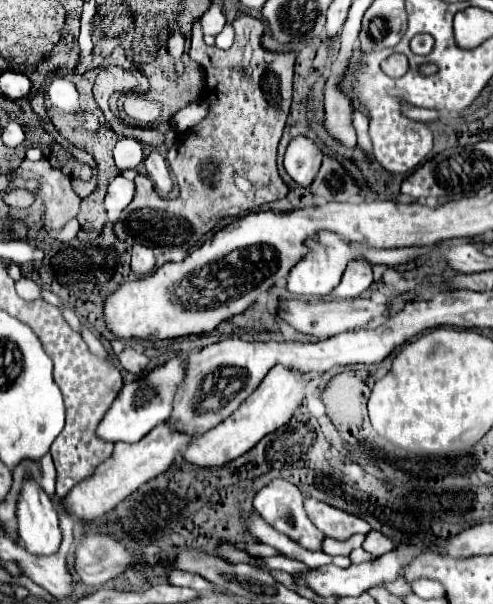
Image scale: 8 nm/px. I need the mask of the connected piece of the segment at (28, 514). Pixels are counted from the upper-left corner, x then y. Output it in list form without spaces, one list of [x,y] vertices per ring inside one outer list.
[[[25,475],[17,497],[17,533],[21,545],[35,555],[51,555],[61,543],[57,511],[31,475]]]

